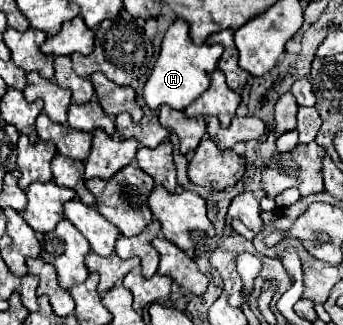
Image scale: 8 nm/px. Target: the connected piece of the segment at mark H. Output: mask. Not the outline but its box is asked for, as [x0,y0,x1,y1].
[143,20,223,110]

